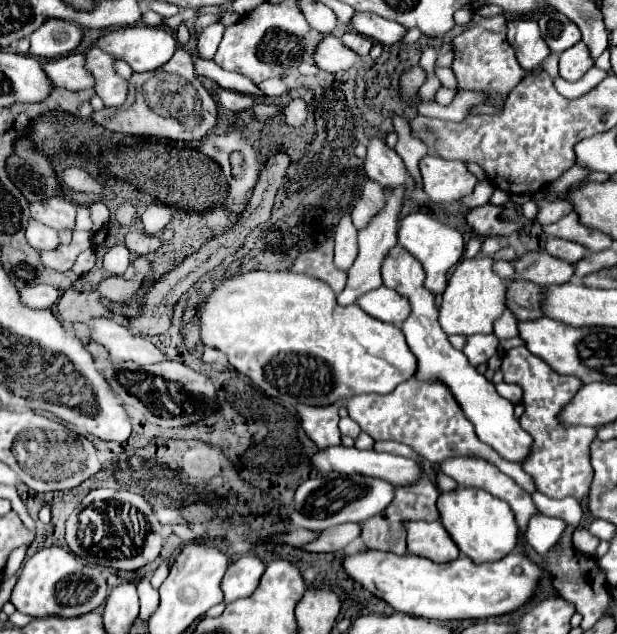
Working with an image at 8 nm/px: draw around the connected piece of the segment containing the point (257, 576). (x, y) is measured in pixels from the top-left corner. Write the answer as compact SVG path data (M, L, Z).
M245 554L239 560L235 560L227 568L221 582L221 588L225 592L225 602L251 596L259 586L263 572L265 572L265 564L255 554Z

